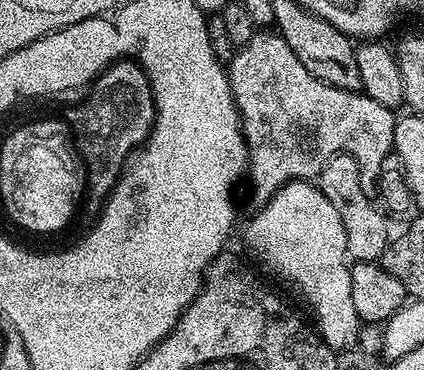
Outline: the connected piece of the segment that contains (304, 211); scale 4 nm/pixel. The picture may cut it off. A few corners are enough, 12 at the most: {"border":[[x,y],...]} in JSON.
{"border":[[293,180],[256,209],[250,254],[305,299],[330,350],[358,347],[335,206]]}

